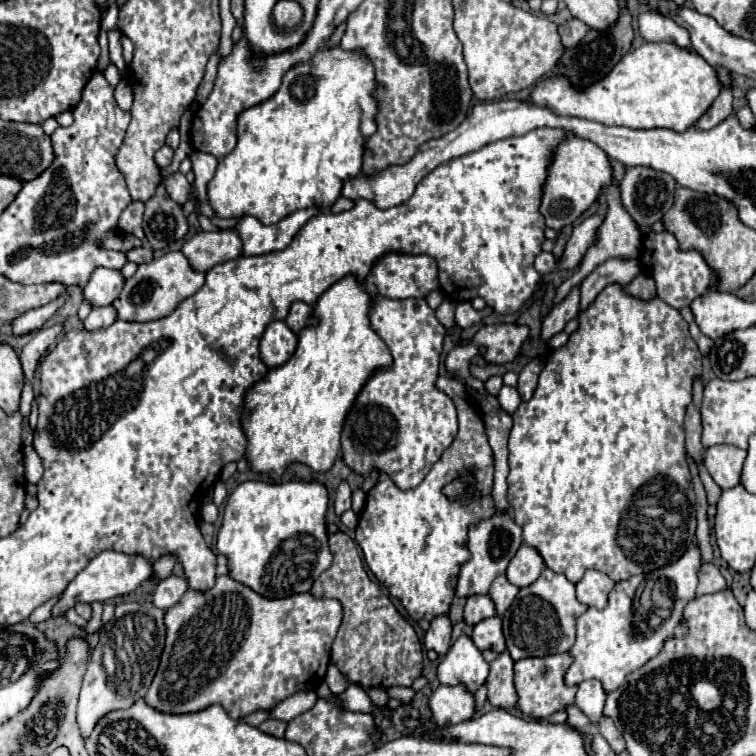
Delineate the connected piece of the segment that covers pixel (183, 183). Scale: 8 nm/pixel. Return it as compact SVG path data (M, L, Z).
M180 171L168 175L168 177L164 179L164 187L166 187L168 195L170 195L176 203L180 203L180 205L190 197L190 183L186 181L186 177L184 177Z

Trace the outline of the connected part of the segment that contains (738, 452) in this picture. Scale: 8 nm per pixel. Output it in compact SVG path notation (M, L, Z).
M714 445L706 449L704 465L712 479L722 487L730 489L740 483L742 463L746 459L746 451L734 445Z

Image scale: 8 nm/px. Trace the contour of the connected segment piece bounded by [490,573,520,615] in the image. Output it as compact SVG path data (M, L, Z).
M502 573L502 575L496 577L496 581L494 581L492 587L490 587L490 597L492 597L494 605L496 605L498 615L504 613L504 611L510 607L510 603L512 603L514 597L518 595L518 591L520 591L520 589L508 581L506 573Z

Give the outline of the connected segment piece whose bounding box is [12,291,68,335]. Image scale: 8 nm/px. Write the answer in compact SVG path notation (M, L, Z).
M64 291L56 301L50 301L48 305L42 305L38 309L30 309L28 313L20 315L18 319L12 321L14 335L24 335L24 333L30 333L30 331L38 331L66 301L68 301L68 291Z

